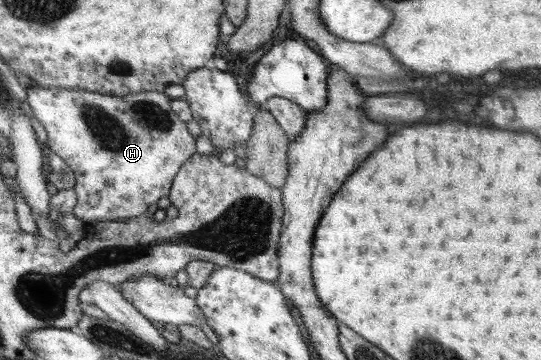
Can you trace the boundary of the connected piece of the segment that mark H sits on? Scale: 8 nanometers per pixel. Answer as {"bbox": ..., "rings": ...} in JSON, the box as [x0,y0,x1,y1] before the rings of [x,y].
{"bbox":[26,84,196,224],"rings":[[[39,84],[36,87],[26,88],[26,103],[30,105],[34,117],[40,120],[48,134],[48,142],[45,144],[46,150],[53,151],[70,166],[75,175],[74,189],[77,195],[77,204],[73,214],[84,223],[89,224],[92,221],[116,221],[124,218],[135,218],[145,215],[148,205],[156,203],[161,197],[171,196],[175,177],[191,157],[196,153],[194,147],[194,135],[188,133],[186,122],[181,119],[179,114],[171,107],[171,98],[161,91],[132,92],[124,97],[101,94],[100,92],[84,91],[81,89],[64,88],[45,88]]]}

